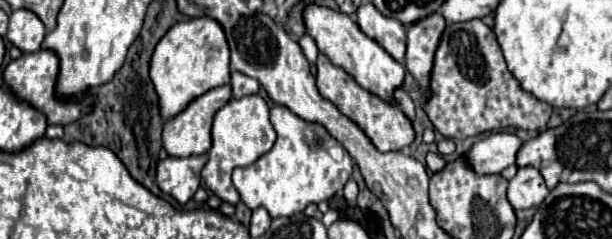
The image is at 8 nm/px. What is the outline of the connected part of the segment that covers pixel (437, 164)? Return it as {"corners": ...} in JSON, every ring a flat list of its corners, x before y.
{"corners":[[429,152,425,159,426,166,432,172,440,171,446,165,446,161,443,159,442,156]]}

